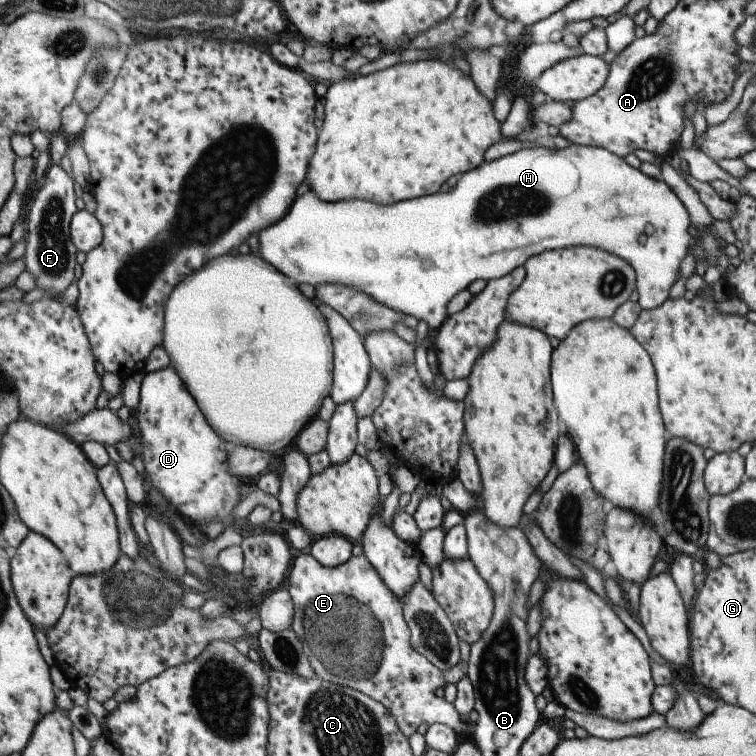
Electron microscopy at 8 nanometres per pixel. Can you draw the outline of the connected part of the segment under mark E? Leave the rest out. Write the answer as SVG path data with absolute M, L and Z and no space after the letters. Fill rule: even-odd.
M299 554L293 560L287 576L287 592L293 605L290 628L301 642L300 648L307 656L311 670L315 672L315 677L335 685L351 687L382 704L393 716L403 736L417 733L417 726L425 721L444 724L454 730L460 739L468 738L472 724L467 724L455 712L453 703L435 696L434 691L445 686L443 672L411 648L410 632L402 615L400 599L391 594L391 590L381 582L383 578L377 574L379 572L375 572L363 554L351 556L347 562L333 568L321 566L311 554Z

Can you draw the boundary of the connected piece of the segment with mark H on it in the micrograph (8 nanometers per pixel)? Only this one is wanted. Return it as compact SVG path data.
M570 144L568 147L561 149L545 148L535 146L535 148L521 148L512 154L501 156L492 162L483 161L477 168L463 172L461 178L455 187L450 191L439 194L431 194L431 196L423 196L423 198L415 198L415 200L407 200L407 202L395 202L391 206L377 206L373 202L361 202L361 200L353 200L353 202L319 202L311 190L296 197L289 210L285 213L279 222L275 222L269 228L263 228L257 234L257 250L259 256L268 262L273 268L276 268L283 276L290 278L295 284L336 284L337 286L353 286L355 290L359 288L359 292L363 292L365 296L369 296L371 300L375 300L375 304L381 304L393 312L399 312L404 316L413 316L416 320L422 320L427 324L427 328L437 330L447 316L445 314L445 304L449 302L457 292L466 289L473 280L483 279L485 281L499 278L509 274L511 270L521 267L522 264L530 256L539 254L543 251L563 249L572 246L591 246L607 250L611 254L617 254L619 258L629 263L633 267L636 280L636 291L638 294L637 304L641 311L653 310L657 308L664 300L667 300L669 290L677 280L679 274L679 264L685 258L687 249L690 244L690 235L688 234L689 225L691 224L688 212L683 206L683 202L673 194L673 190L663 182L653 177L649 177L642 173L639 168L633 168L628 165L622 157L611 154L609 150L601 147L593 147L587 145Z

